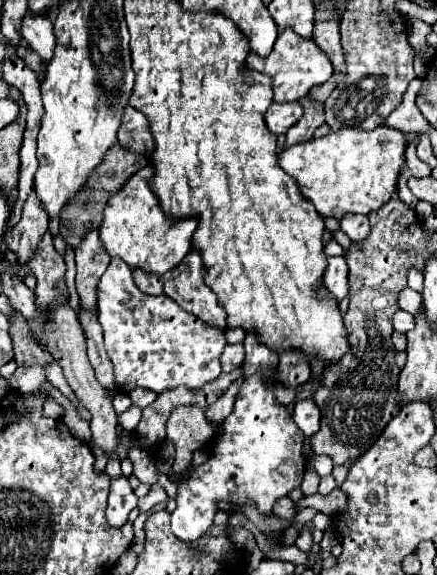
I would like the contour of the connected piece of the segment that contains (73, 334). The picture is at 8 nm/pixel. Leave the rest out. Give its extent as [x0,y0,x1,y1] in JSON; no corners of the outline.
[35,306,117,452]

